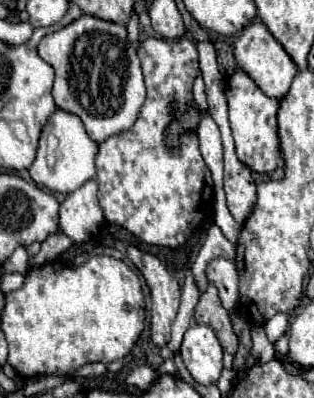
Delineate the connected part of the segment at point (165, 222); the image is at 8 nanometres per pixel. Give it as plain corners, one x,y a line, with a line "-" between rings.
149,37
139,45
137,53
141,59
143,77
145,77
145,85
147,85
147,99
145,99
145,103
139,111
139,117
131,129
99,143
99,153
95,159
97,183
99,183
99,205
109,223
129,229
141,241
145,241
149,245
157,245
157,247
179,247
191,237
191,233
201,225
201,221
207,215
211,215
213,201
215,201
211,171
201,157
197,131
195,129
183,131
179,135
177,147
165,145
167,127
175,119
181,119
183,113
187,111
187,107
197,107
195,99
193,99
193,81
199,75
197,47
189,39
169,41
169,39
161,39
161,37

